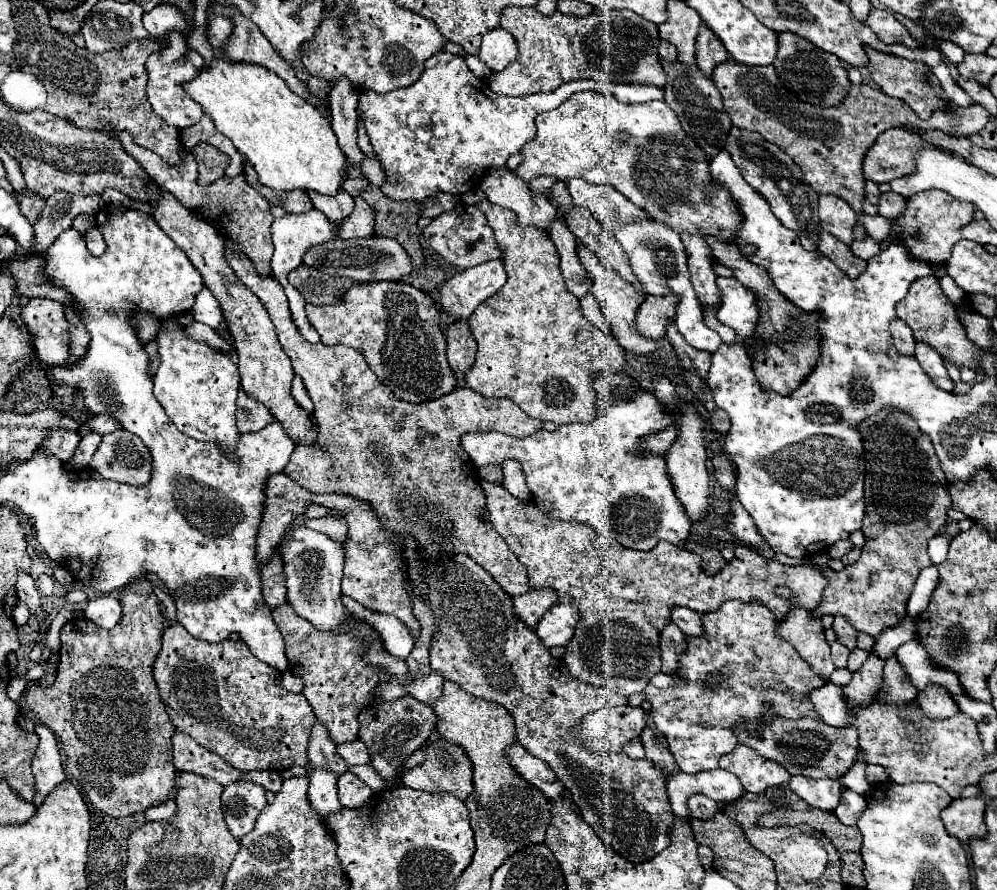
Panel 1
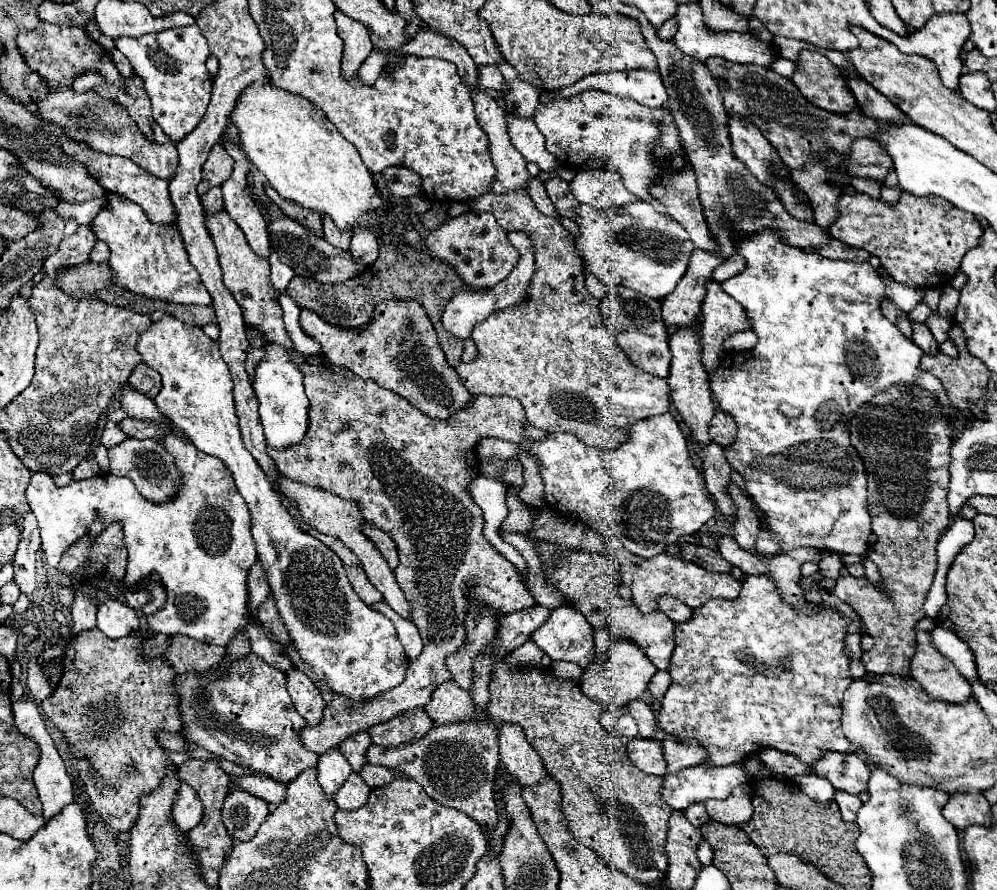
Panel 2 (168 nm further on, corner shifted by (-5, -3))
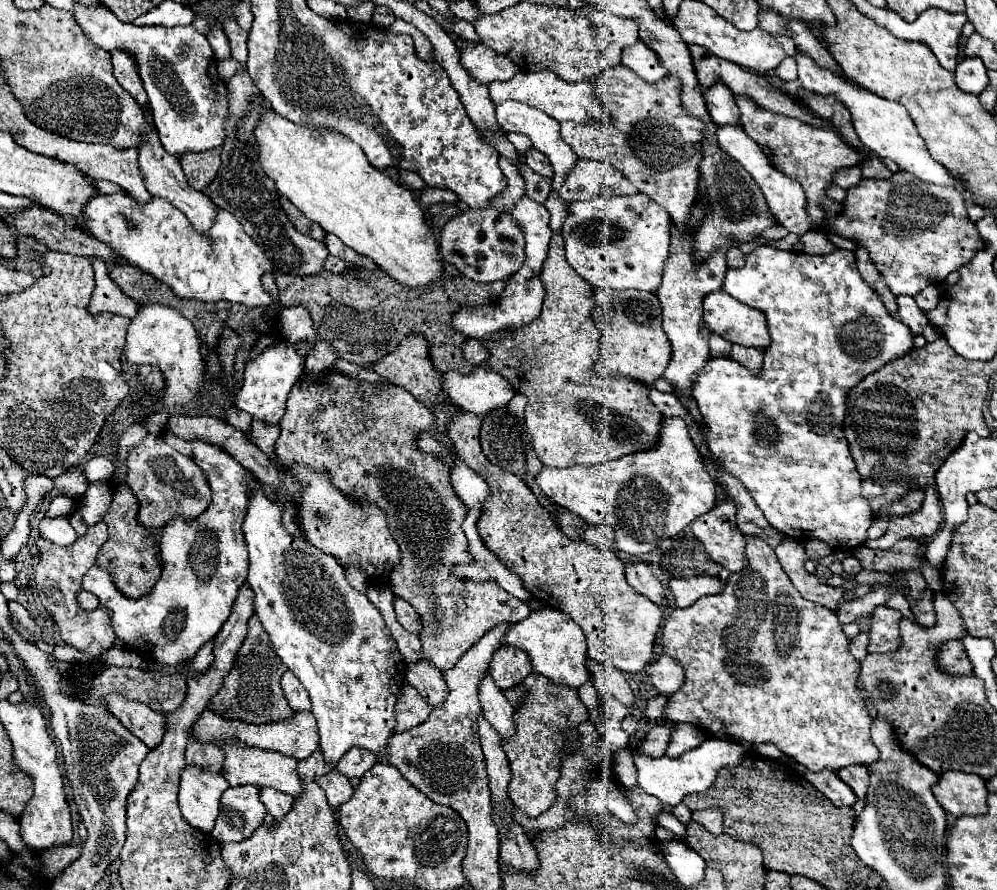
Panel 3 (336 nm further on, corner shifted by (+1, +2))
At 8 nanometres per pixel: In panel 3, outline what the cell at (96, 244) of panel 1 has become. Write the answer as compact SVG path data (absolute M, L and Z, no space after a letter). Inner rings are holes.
M93 258L93 270L95 270L97 286L95 286L91 304L89 304L89 312L91 314L113 312L113 314L121 314L127 318L135 318L139 306L129 296L121 294L121 290L117 290L115 282L111 282L107 262L103 258Z

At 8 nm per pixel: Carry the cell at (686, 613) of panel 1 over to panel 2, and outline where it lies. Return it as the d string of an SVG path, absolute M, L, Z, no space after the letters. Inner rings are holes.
M661 595L661 597L657 599L657 607L659 607L659 611L663 611L673 623L685 623L685 621L689 621L691 615L693 615L693 609L691 609L691 607L687 607L683 601L679 601L679 599L671 597L671 595Z

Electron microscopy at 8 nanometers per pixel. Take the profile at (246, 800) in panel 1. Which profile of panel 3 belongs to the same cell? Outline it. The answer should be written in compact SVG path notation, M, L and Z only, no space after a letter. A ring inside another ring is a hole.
M259 786L227 788L221 796L221 812L219 812L219 818L217 818L211 834L219 842L241 842L255 832L255 828L263 822L265 814L267 814L267 810L265 810L263 802L259 800Z

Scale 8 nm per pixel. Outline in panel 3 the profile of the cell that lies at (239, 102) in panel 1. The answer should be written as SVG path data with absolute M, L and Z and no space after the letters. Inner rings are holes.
M263 108L253 134L259 146L261 168L275 182L277 190L309 220L317 222L325 232L339 236L357 254L371 258L403 286L425 286L441 278L441 254L425 224L423 210L407 188L373 168L353 140L331 128L297 126L273 112L273 108Z

